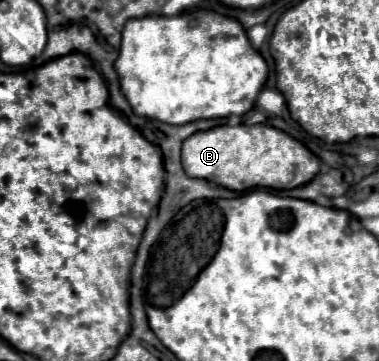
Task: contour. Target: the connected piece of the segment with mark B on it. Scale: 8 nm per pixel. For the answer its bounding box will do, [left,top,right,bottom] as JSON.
[182,125,320,191]

